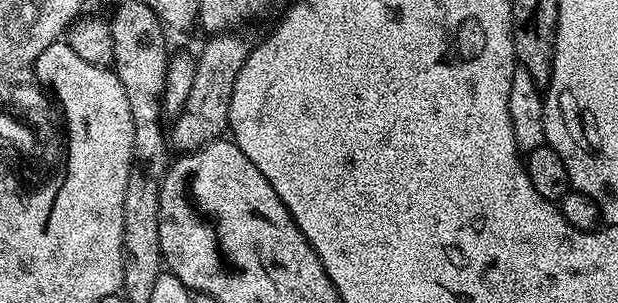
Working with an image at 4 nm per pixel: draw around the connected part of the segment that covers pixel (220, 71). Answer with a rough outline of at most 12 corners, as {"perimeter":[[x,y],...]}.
{"perimeter":[[212,35],[169,128],[180,153],[228,131],[237,74],[253,40]]}

